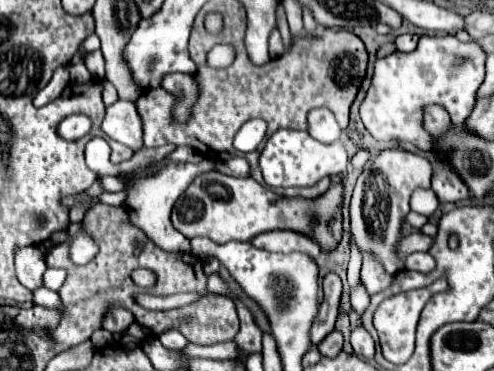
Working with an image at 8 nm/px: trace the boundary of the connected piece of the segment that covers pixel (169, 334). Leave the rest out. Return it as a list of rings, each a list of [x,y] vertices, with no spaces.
[[[167,330],[165,334],[159,334],[157,338],[159,338],[161,344],[163,344],[165,348],[169,348],[169,350],[183,350],[183,348],[189,344],[187,338],[185,338],[181,332],[177,332],[177,330]]]

